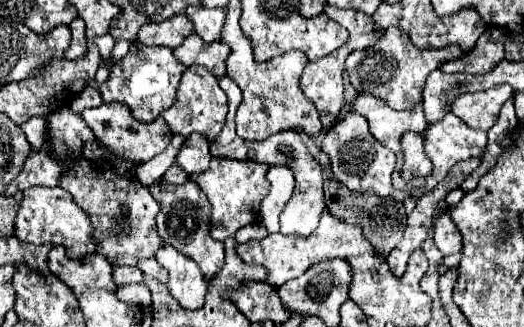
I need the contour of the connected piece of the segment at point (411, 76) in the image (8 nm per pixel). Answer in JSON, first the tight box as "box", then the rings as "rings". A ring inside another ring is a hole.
{"box":[347,28,465,110],"rings":[[[389,28],[383,36],[365,50],[357,50],[347,58],[347,72],[353,88],[357,92],[369,92],[385,100],[393,110],[409,110],[421,102],[421,92],[425,88],[427,76],[439,68],[443,60],[461,58],[465,54],[459,46],[447,46],[441,50],[421,50],[409,42],[409,36],[403,30]]]}

